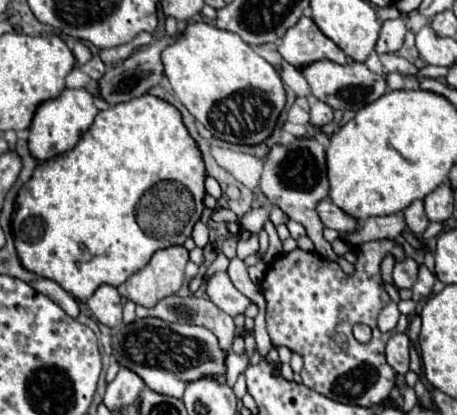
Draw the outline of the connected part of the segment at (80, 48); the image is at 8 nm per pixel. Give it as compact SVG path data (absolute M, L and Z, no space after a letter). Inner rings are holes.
M78 41L76 45L74 45L74 55L76 55L76 61L78 61L78 65L84 65L84 63L88 63L90 59L92 59L92 51L88 49L88 45L84 45L82 41Z

